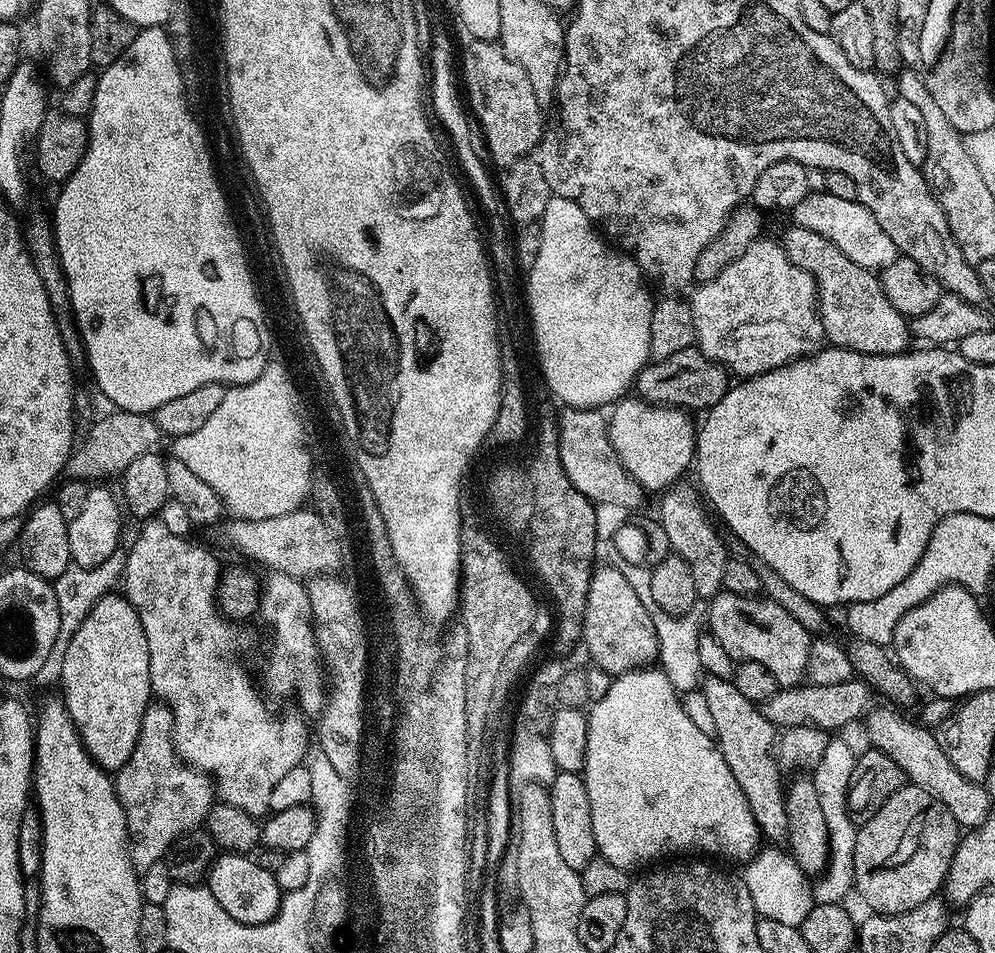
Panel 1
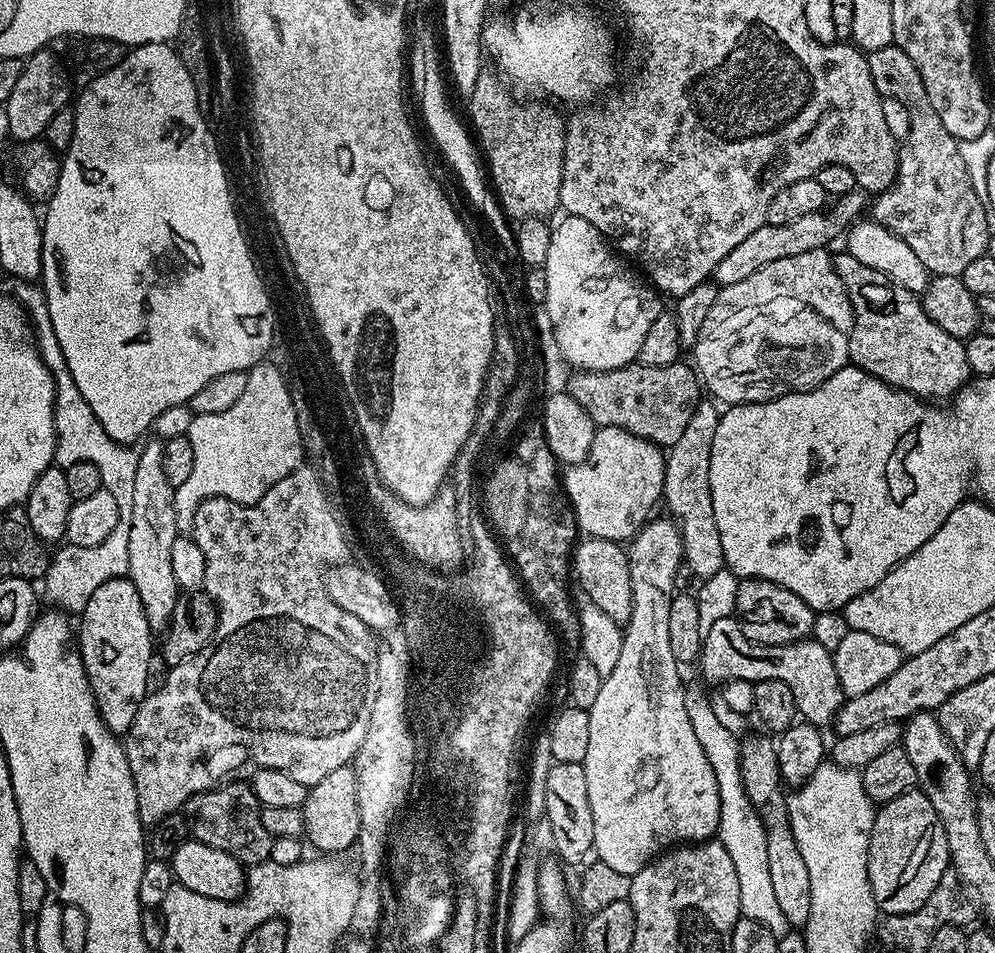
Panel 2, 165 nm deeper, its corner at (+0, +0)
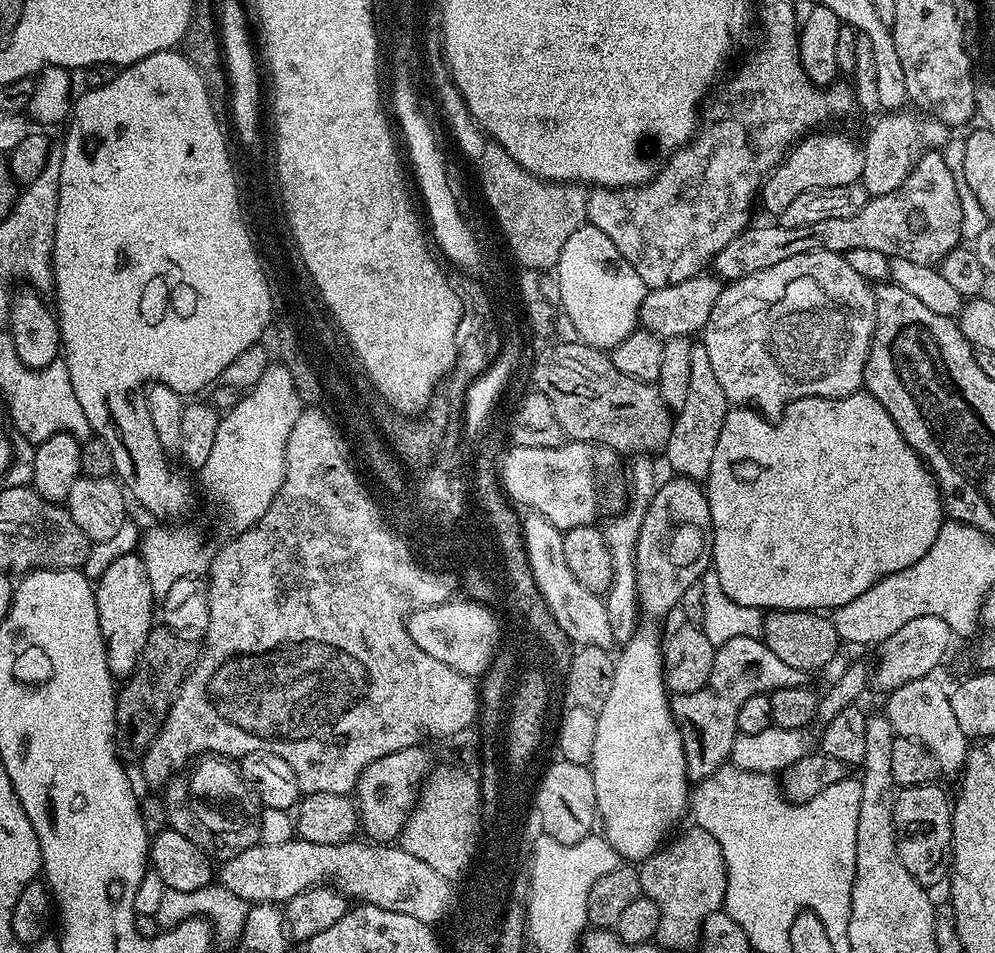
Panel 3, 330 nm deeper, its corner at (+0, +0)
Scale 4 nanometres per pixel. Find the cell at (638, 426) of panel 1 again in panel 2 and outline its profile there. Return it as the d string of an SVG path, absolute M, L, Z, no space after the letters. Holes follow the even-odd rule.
M618 426L597 427L587 461L565 467L562 472L562 492L572 503L570 511L577 529L585 537L631 541L653 515L652 507L661 503L665 459L665 449L651 440L638 438Z

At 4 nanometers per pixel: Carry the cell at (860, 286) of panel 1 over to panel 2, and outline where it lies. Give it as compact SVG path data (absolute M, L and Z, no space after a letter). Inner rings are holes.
M845 250L832 256L832 265L846 286L846 294L852 303L852 334L848 347L849 361L855 367L866 370L874 378L886 382L891 388L909 392L911 396L936 398L932 396L955 397L961 388L969 383L972 371L966 362L964 341L946 334L942 326L938 326L929 318L917 293L898 286L886 274L878 274L878 270L870 270L863 262L858 262Z

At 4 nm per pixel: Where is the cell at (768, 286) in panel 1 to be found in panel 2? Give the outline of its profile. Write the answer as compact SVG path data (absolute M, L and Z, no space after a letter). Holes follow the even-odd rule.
M814 249L810 250L809 253L797 254L794 257L779 258L778 261L770 262L768 265L762 266L760 270L755 270L750 278L720 288L714 306L706 314L706 322L702 322L702 330L698 330L698 338L694 349L694 355L696 355L694 367L703 387L707 391L709 388L713 392L711 395L721 405L765 404L767 400L777 400L778 397L791 392L808 392L812 388L817 388L826 378L830 378L830 374L842 370L849 363L848 347L850 346L853 323L852 303L846 294L846 286L842 282L842 278L838 278L838 274L832 265L832 256L825 249Z

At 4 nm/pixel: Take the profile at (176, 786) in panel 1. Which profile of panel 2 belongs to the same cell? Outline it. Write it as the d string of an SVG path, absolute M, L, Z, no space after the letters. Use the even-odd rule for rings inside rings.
M294 470L290 474L286 474L286 479L279 485L279 487L270 486L270 490L266 490L266 494L262 497L257 504L236 504L232 500L227 500L221 496L210 496L207 500L203 500L198 506L198 510L194 514L194 522L190 529L190 535L194 542L198 542L198 550L202 550L202 558L206 560L206 578L204 579L203 591L208 593L208 596L216 606L216 629L210 638L210 642L206 646L202 646L202 650L198 650L198 654L188 657L180 664L171 665L167 669L168 677L165 678L164 684L160 684L151 689L148 695L144 697L144 701L138 706L138 714L134 714L134 722L132 729L123 737L122 743L124 746L124 753L126 754L126 762L130 762L130 774L134 778L134 790L138 794L138 810L140 811L140 820L145 826L151 826L162 822L162 818L179 813L183 809L184 803L192 796L198 795L199 792L209 792L212 788L219 788L225 782L223 780L240 780L243 778L251 777L253 772L257 772L260 768L269 768L270 770L282 770L291 774L297 782L302 782L306 785L317 784L322 782L322 778L326 778L326 774L334 774L334 770L351 765L356 756L359 747L362 746L364 737L368 730L368 725L371 722L371 706L375 700L375 687L377 677L374 675L376 666L376 653L378 649L377 642L374 639L374 633L367 627L361 620L354 614L347 612L342 606L333 607L328 602L328 595L326 595L326 586L324 579L320 577L321 565L327 561L340 560L344 556L344 540L341 540L339 528L332 519L332 513L328 510L328 505L324 502L323 496L320 495L320 488L317 487L316 480L312 479L311 472L300 472Z

